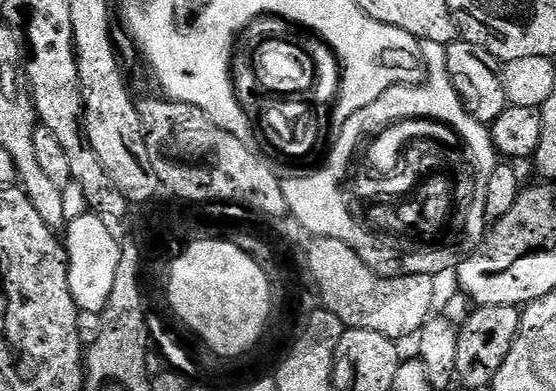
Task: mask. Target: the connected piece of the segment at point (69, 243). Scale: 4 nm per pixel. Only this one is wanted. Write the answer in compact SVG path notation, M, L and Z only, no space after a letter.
M93 212L68 222L65 233L66 255L69 258L68 285L78 310L85 312L105 311L107 300L115 283L118 261L121 257L120 242L109 231L108 222Z

